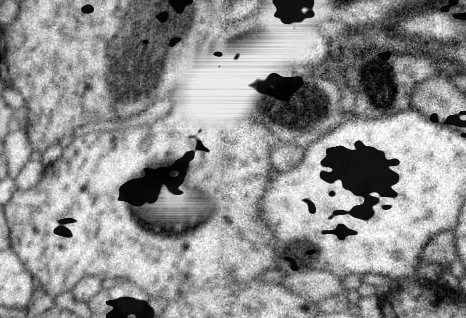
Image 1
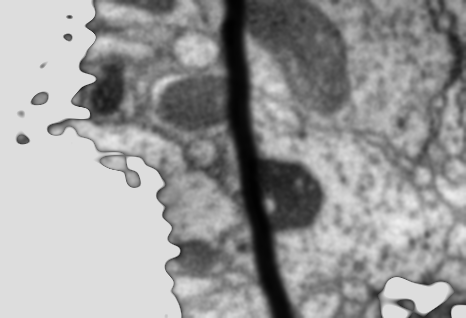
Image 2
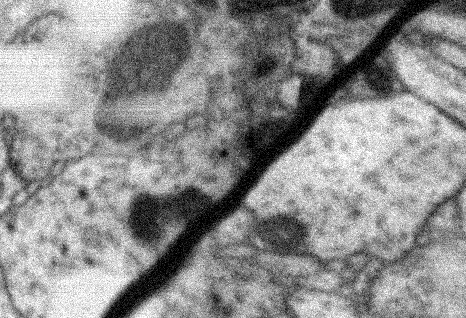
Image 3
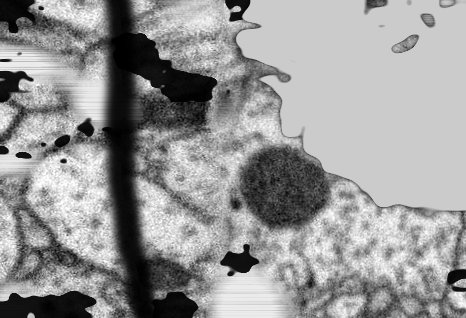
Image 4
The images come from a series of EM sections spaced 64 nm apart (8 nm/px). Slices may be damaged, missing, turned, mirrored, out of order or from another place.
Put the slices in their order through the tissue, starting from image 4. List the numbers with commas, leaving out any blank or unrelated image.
4, 3, 2, 1

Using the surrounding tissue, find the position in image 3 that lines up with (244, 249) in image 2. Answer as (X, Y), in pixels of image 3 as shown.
(239, 219)

